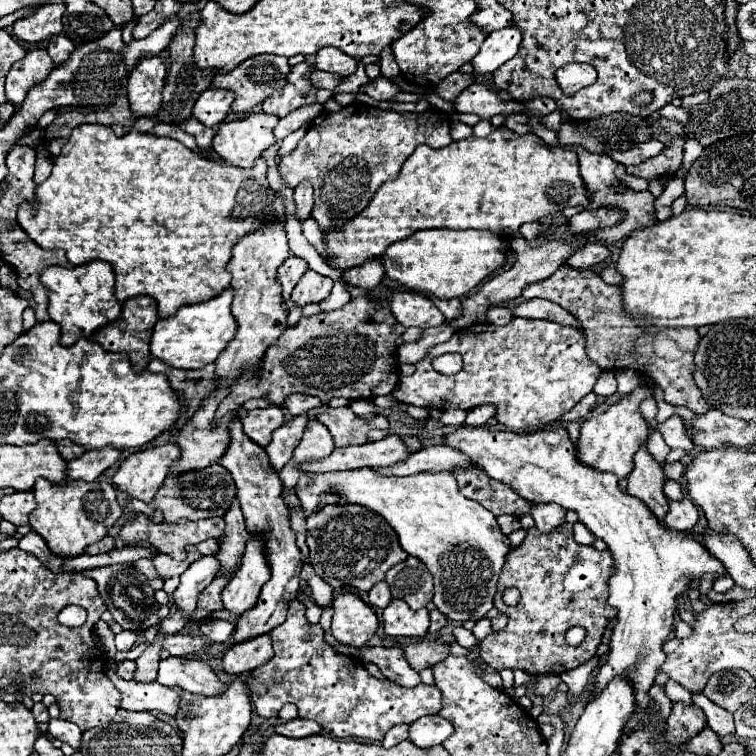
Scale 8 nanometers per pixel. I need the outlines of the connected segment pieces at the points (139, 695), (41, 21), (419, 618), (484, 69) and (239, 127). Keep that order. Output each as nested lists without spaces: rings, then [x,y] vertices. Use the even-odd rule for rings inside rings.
[[[115,675],[113,683],[123,693],[121,707],[127,711],[159,711],[171,717],[175,717],[179,711],[179,691],[163,687],[157,681],[137,683],[123,681],[121,677]]]
[[[61,1],[43,5],[31,17],[15,21],[13,23],[13,35],[25,43],[33,43],[33,45],[43,43],[49,37],[61,33],[63,13],[65,13],[65,5]]]
[[[393,599],[383,609],[383,631],[389,637],[425,637],[429,629],[429,611],[413,611],[403,599]]]
[[[509,25],[505,29],[489,33],[485,43],[481,45],[481,51],[473,59],[473,67],[477,75],[493,73],[503,63],[507,63],[511,57],[515,57],[519,45],[521,45],[521,31],[515,25]]]
[[[249,113],[243,119],[221,123],[211,149],[235,167],[251,167],[253,161],[275,143],[273,127],[279,119],[267,113]]]

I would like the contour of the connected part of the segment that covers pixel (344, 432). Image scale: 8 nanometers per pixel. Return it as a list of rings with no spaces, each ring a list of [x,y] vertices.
[[[327,407],[325,411],[315,415],[317,421],[321,421],[337,447],[347,447],[347,445],[363,445],[367,439],[367,431],[371,429],[381,429],[381,431],[389,431],[389,421],[383,415],[377,415],[373,421],[365,421],[361,417],[357,417],[349,407],[341,407],[341,409],[331,409]]]

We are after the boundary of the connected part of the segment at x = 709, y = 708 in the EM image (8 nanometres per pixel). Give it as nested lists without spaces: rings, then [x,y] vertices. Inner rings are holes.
[[[695,693],[693,695],[693,703],[699,705],[707,717],[707,725],[717,733],[719,739],[725,739],[727,735],[735,733],[735,725],[733,725],[733,715],[719,709],[719,705],[715,705],[713,701],[709,701],[703,693]]]

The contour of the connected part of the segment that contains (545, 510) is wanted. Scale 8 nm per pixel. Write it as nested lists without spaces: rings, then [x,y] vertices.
[[[537,503],[531,509],[531,517],[535,519],[535,527],[541,533],[551,533],[565,523],[565,509],[555,503]]]

